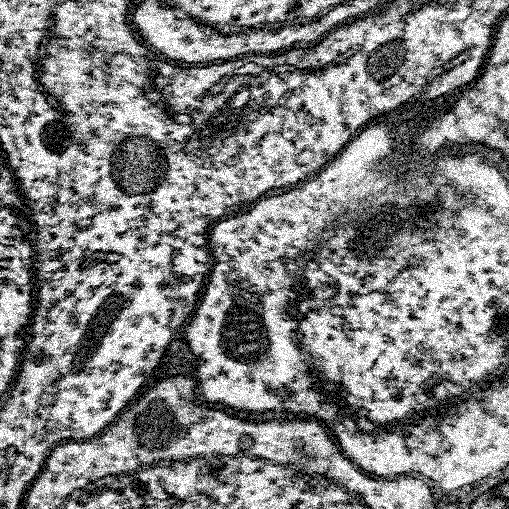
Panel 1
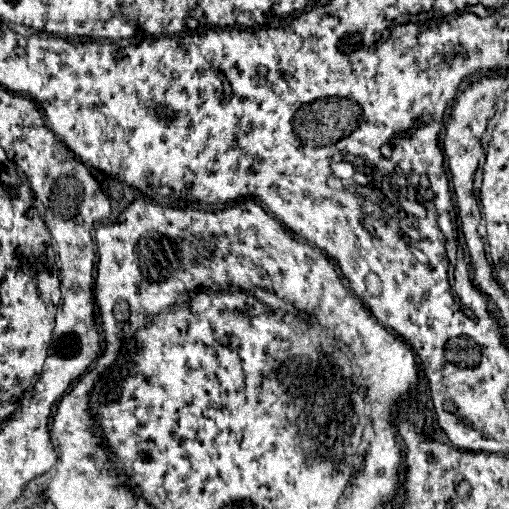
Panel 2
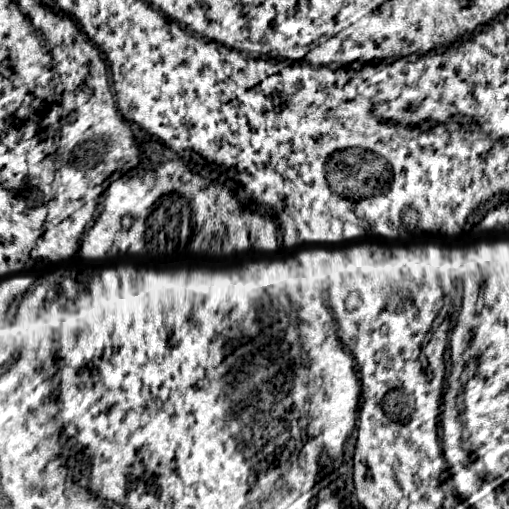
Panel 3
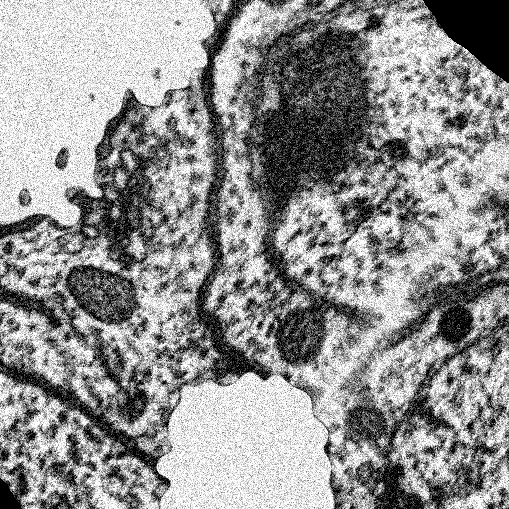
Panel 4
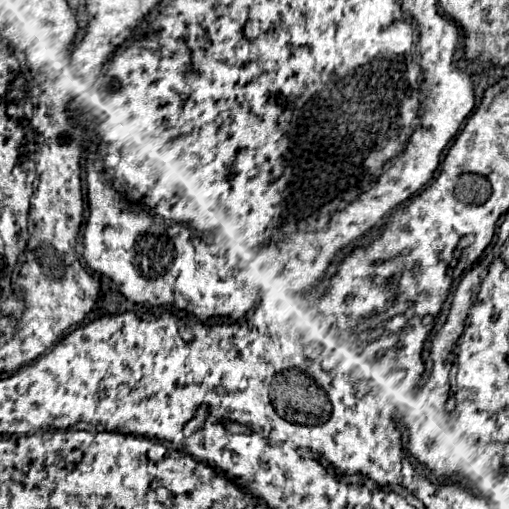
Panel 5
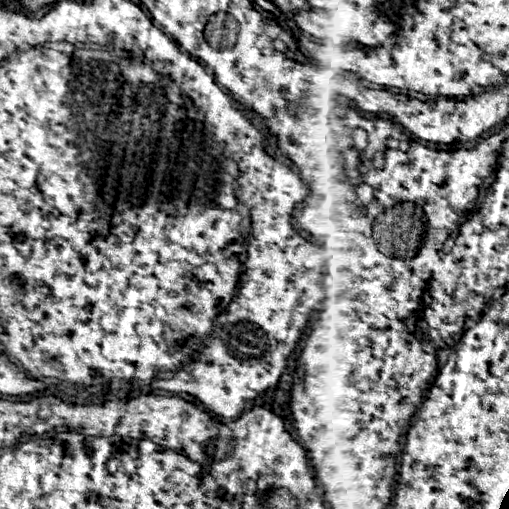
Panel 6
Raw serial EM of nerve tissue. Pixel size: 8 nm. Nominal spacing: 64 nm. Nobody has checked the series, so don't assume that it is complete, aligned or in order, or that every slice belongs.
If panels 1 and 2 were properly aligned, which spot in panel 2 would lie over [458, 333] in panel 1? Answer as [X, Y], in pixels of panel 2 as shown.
[214, 471]

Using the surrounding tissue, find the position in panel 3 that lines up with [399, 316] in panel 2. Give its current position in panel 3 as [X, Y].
[363, 344]

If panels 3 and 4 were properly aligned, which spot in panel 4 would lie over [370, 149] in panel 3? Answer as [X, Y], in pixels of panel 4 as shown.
[79, 306]

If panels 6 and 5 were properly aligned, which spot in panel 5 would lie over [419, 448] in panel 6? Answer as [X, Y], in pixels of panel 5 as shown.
[93, 443]

